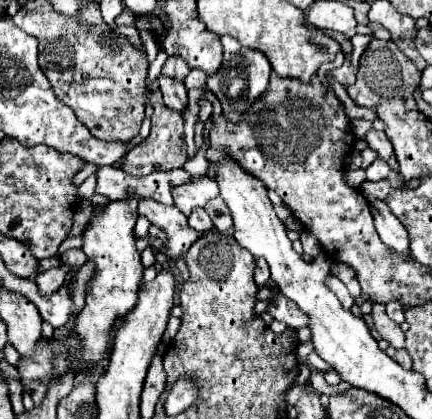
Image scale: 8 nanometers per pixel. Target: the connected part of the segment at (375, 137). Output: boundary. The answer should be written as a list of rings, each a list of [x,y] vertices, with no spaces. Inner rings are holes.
[[[370,128],[370,130],[366,132],[364,140],[368,142],[372,150],[376,150],[376,152],[378,152],[378,156],[380,156],[380,158],[384,158],[384,160],[390,164],[390,168],[392,168],[392,170],[396,170],[396,172],[398,172],[392,143],[388,138],[386,138],[386,134],[384,134],[384,132],[378,132],[378,130]]]

